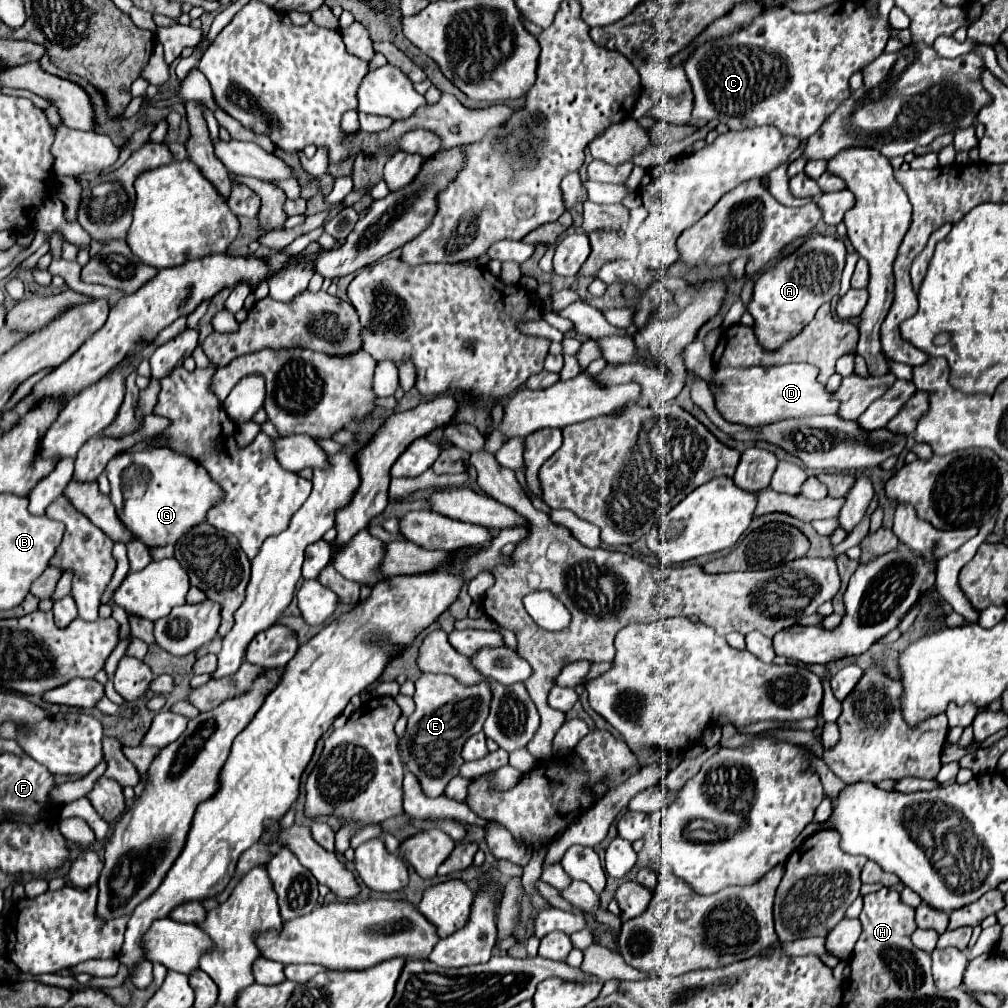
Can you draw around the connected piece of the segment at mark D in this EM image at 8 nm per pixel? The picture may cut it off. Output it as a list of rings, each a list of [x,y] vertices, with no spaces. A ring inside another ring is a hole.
[[[790,362],[784,366],[752,366],[752,368],[716,368],[714,380],[724,386],[724,390],[716,396],[716,408],[728,422],[740,422],[746,426],[768,426],[772,422],[784,418],[804,418],[806,414],[836,414],[840,402],[834,400],[834,392],[826,390],[826,384],[818,380],[820,370],[808,362]]]

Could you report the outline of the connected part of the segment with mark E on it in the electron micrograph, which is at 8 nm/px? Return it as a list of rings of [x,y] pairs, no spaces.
[[[422,674],[416,680],[416,710],[408,718],[406,750],[402,754],[402,762],[408,766],[410,772],[418,776],[426,796],[436,798],[444,794],[444,786],[454,776],[458,776],[458,768],[464,762],[460,750],[470,736],[482,732],[482,726],[490,710],[490,700],[492,688],[484,682],[476,686],[464,686],[448,674]]]

